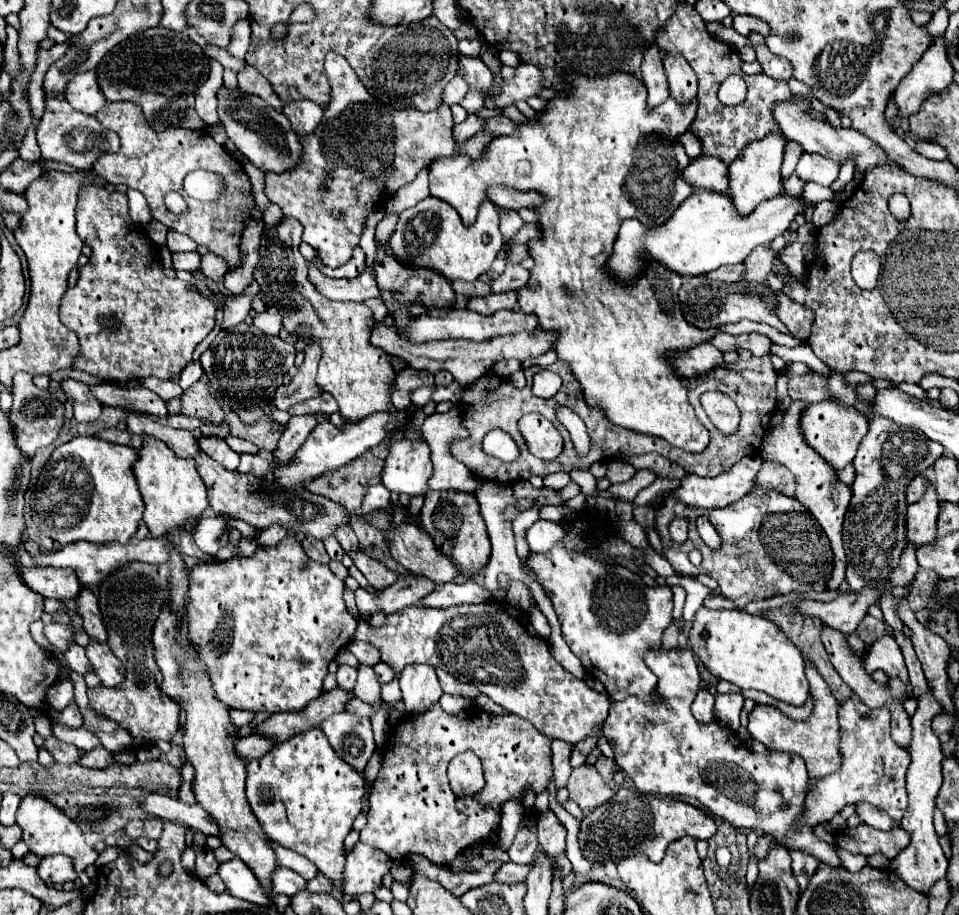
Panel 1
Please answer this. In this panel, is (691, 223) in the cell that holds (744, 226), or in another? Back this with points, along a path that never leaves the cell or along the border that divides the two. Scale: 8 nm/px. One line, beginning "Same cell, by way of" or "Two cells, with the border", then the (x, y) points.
Same cell, by way of (717, 225)

